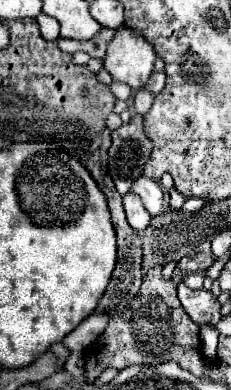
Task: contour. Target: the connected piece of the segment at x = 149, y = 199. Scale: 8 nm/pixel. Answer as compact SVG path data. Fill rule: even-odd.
M142 176L132 184L132 192L142 198L144 208L150 212L150 216L162 216L170 212L170 206L164 206L164 194L158 182Z

